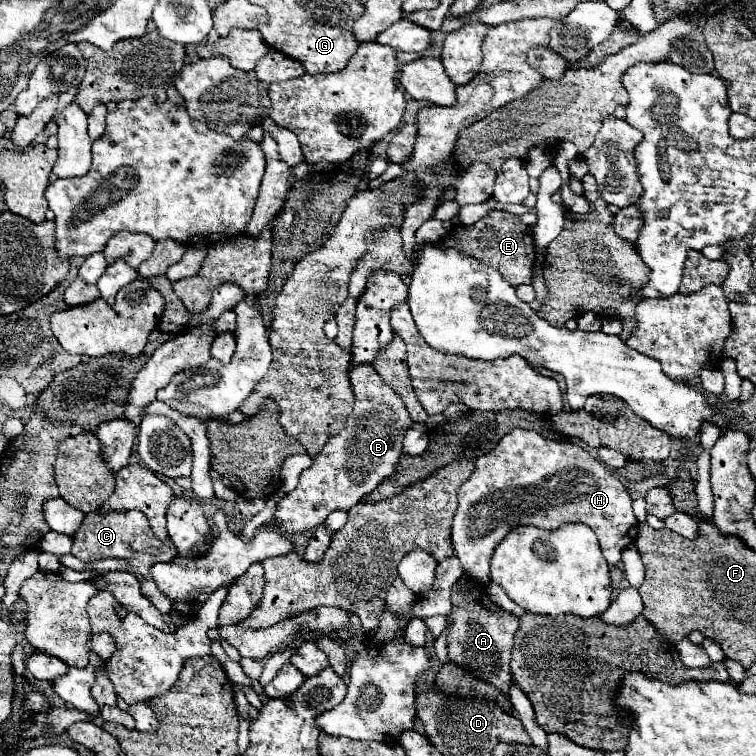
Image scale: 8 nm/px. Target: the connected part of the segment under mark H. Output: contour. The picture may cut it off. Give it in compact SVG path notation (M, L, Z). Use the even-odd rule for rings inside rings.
M512 430L506 434L492 452L476 460L476 470L458 490L458 508L452 524L452 544L456 556L464 568L464 574L476 582L486 584L490 570L490 556L498 542L516 526L536 526L542 530L558 530L560 526L582 522L590 526L602 546L604 558L610 566L620 562L620 554L636 538L632 496L624 482L608 470L600 460L590 456L584 448L574 442L556 442L542 438L538 432Z

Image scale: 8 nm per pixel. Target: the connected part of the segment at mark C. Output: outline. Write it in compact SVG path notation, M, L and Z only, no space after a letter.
M124 510L124 512L90 512L84 518L84 526L76 532L74 536L74 544L72 544L72 554L82 560L82 562L96 562L102 558L124 558L128 560L130 568L128 572L132 572L138 580L140 580L140 590L142 594L162 612L162 614L170 614L172 610L172 602L168 596L160 594L158 586L152 582L150 576L150 568L156 562L168 562L172 558L176 558L176 548L174 544L166 544L160 542L150 526L148 526L148 518L144 518L144 514L140 514L140 510Z

